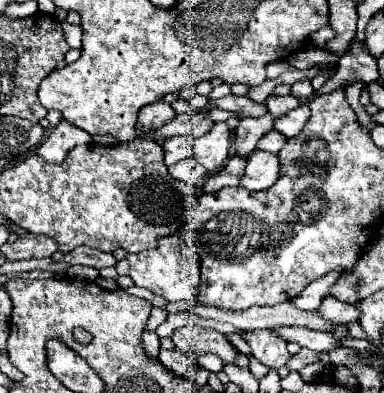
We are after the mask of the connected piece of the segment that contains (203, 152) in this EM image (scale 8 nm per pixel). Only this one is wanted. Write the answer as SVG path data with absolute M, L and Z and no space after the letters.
M226 122L215 123L207 135L195 139L193 157L201 163L207 175L203 175L203 179L199 179L193 186L201 189L201 185L210 175L221 171L221 167L229 159L229 149L231 149L231 129L227 127Z

